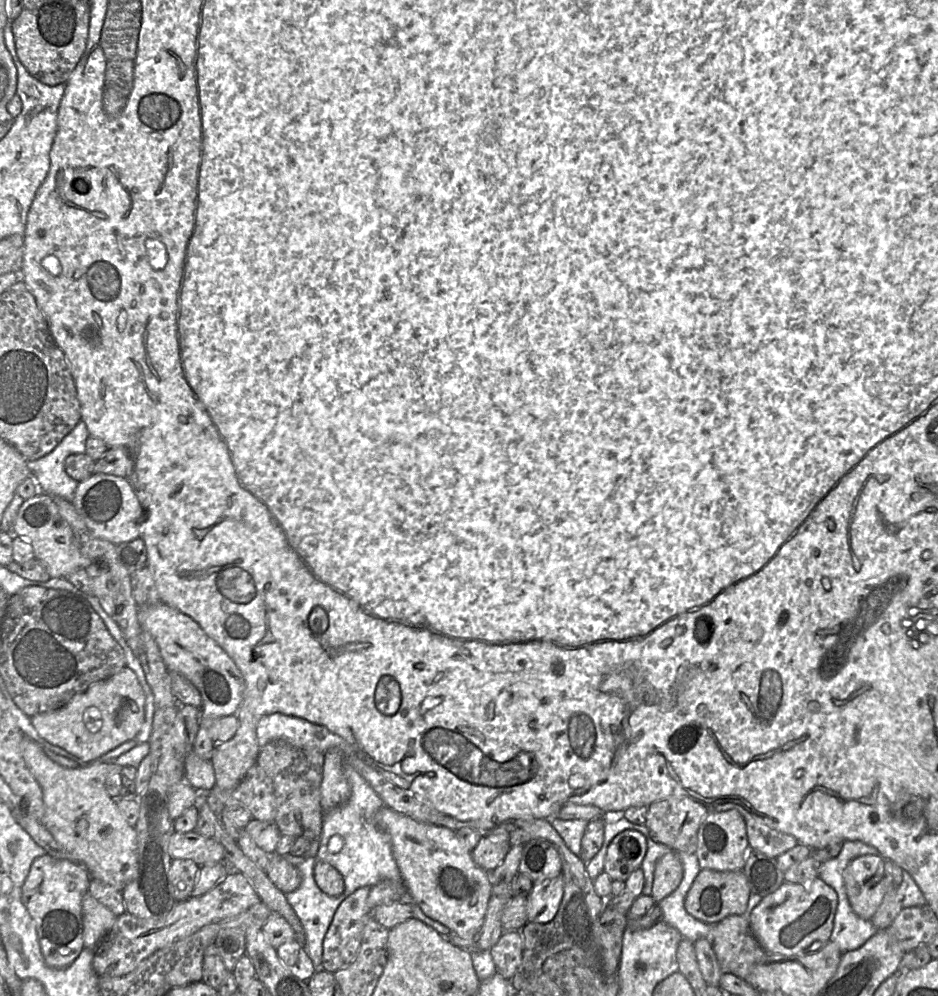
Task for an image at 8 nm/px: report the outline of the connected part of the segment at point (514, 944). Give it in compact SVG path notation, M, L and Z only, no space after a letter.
M519 930L503 932L497 943L490 948L496 972L509 980L521 963L522 953L523 936Z

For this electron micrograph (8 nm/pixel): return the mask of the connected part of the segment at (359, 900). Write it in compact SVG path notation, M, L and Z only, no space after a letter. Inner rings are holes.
M385 879L375 885L358 888L353 893L349 894L338 906L337 910L334 913L333 919L329 925L329 928L325 934L323 940L321 969L333 974L337 970L351 964L357 957L362 940L364 925L367 918L371 916L372 910L378 905L401 902L403 899L405 901L408 901L408 893L403 880L402 883L395 883L392 880Z

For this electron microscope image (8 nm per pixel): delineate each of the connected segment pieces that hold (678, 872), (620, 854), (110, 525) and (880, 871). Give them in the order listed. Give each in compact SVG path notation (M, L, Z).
M674 852L667 853L658 859L654 870L652 898L658 904L670 895L681 883L683 866Z
M624 830L608 846L604 871L610 878L626 881L641 864L647 852L645 836L635 830Z
M92 474L78 483L71 503L89 531L98 538L118 545L137 539L141 535L143 522L145 523L143 508L126 477Z
M862 855L845 868L843 880L847 897L860 918L870 920L885 894L894 887L890 863L894 862L881 855Z

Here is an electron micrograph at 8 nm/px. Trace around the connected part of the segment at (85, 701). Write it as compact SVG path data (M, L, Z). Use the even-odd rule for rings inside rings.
M126 666L115 675L75 694L63 706L36 714L30 719L39 735L49 743L84 762L93 762L136 737L144 722L145 700L145 693L136 674Z

